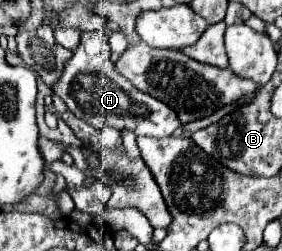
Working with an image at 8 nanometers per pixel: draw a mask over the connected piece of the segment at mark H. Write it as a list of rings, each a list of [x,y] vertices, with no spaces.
[[[102,31],[82,33],[80,47],[68,59],[60,79],[50,89],[68,105],[68,109],[76,117],[84,119],[94,129],[116,127],[116,129],[128,129],[136,137],[148,135],[148,137],[162,139],[162,137],[170,137],[180,127],[176,113],[168,105],[150,97],[148,93],[142,93],[114,69],[110,61],[108,37]]]

